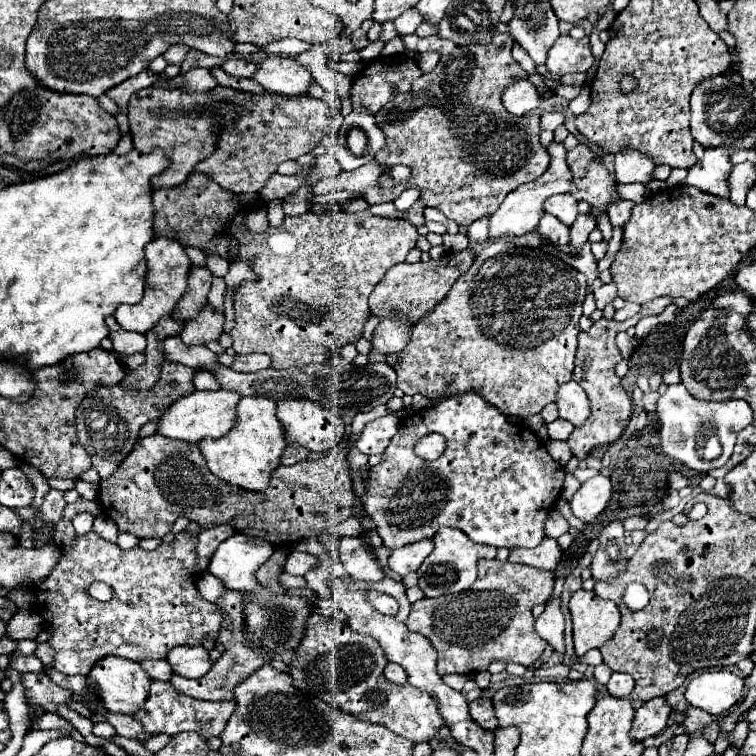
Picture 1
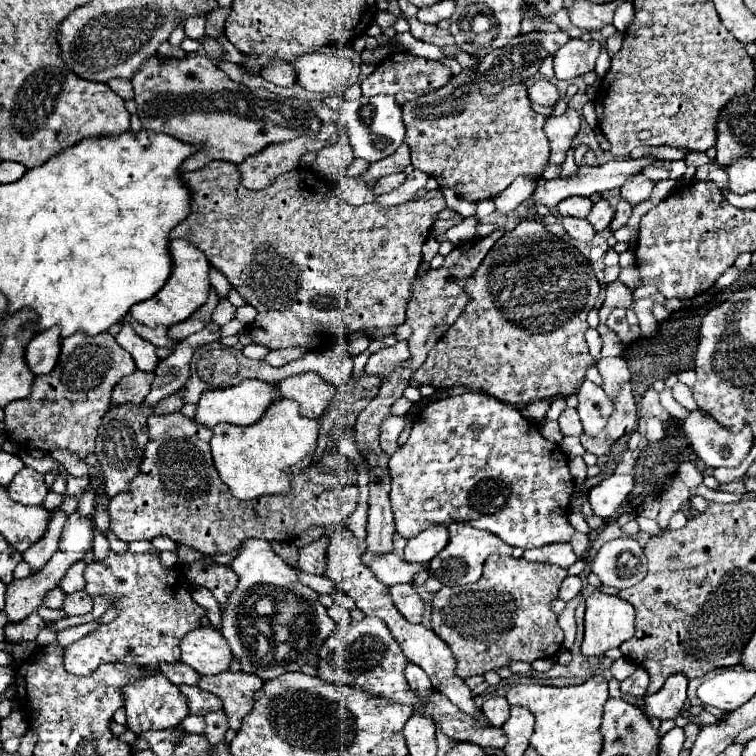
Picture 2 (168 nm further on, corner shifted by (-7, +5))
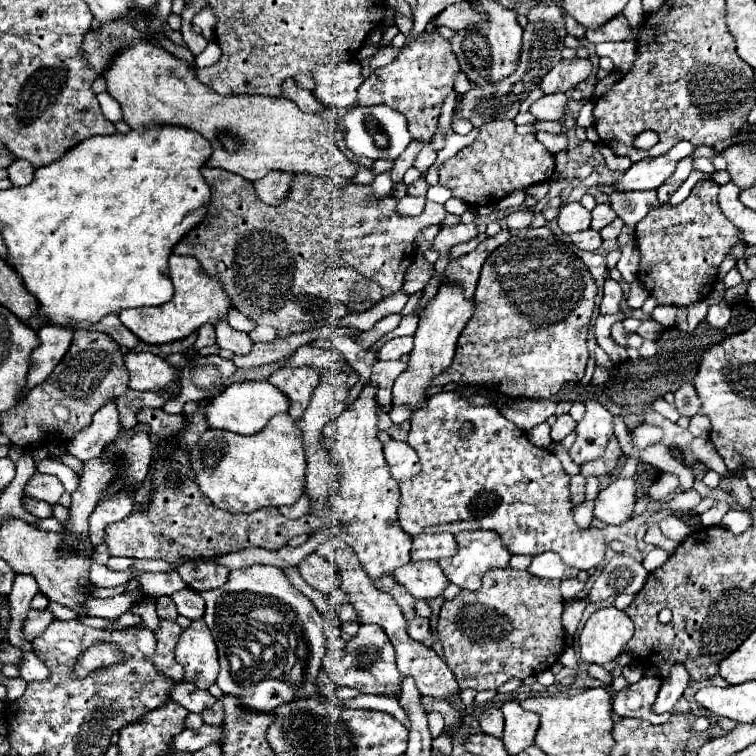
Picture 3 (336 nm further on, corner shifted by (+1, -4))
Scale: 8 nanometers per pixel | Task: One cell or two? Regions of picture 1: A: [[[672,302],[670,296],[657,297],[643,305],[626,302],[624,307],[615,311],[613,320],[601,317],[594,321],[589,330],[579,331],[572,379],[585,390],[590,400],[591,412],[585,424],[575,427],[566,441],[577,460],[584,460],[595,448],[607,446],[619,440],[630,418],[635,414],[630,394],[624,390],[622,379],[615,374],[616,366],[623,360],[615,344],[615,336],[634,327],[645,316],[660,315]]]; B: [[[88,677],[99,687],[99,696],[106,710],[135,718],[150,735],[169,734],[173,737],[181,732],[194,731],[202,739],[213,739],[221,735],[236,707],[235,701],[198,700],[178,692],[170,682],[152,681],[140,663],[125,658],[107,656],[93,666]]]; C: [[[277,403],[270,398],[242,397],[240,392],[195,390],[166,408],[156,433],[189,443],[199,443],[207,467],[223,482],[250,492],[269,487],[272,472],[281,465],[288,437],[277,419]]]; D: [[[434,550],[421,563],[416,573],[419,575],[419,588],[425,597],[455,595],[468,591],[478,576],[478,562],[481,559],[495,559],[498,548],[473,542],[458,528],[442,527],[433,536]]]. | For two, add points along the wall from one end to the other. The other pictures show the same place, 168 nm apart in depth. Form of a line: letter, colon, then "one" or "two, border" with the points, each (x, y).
A: two, border (641, 305), (639, 311), (631, 317), (621, 321), (613, 319)
B: two, border (152, 681), (144, 703), (131, 716)
C: two, border (242, 397), (236, 407), (235, 425), (220, 437), (205, 437), (198, 442)
D: one

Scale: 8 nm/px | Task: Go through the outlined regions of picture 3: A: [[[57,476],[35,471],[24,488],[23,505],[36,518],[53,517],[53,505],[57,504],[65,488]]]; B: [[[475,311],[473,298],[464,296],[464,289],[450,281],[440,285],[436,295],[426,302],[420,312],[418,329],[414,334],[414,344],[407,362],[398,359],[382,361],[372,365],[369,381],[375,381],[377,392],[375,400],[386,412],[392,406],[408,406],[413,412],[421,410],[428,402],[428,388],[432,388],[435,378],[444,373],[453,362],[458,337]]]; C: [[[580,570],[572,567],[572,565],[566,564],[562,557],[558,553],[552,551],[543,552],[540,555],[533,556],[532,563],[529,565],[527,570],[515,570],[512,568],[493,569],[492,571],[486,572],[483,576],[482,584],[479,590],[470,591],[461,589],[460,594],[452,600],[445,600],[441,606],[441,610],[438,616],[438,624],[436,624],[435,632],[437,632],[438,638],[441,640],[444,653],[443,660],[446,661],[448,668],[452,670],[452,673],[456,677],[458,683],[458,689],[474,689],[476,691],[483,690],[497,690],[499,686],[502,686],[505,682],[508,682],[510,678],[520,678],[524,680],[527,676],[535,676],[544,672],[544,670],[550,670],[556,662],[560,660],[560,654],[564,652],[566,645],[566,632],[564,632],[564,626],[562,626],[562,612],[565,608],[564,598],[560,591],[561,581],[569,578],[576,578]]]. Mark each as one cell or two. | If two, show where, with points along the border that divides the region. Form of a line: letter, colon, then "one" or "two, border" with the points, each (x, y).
A: two, border (24, 498), (40, 500), (52, 505)
B: two, border (407, 362), (407, 367), (392, 385), (390, 397), (393, 405)
C: two, border (526, 570), (537, 577), (557, 578), (560, 581)

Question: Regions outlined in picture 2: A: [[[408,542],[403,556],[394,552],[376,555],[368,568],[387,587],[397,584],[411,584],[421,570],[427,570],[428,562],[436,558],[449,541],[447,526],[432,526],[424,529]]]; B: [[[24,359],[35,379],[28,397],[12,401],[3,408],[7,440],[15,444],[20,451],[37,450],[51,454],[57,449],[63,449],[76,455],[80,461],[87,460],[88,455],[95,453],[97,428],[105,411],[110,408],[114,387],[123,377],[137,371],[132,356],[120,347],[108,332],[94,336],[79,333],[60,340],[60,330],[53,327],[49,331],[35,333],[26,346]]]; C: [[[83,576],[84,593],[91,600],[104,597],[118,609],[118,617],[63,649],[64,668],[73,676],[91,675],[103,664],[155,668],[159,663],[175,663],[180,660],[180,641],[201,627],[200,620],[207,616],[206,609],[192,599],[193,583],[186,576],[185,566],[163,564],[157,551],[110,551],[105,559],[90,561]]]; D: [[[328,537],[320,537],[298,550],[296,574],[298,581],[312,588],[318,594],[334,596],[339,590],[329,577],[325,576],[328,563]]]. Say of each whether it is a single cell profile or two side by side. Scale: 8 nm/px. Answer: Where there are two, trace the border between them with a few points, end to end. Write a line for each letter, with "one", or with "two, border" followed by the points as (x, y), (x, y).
A: two, border (401, 557), (410, 562), (426, 564)
B: two, border (61, 340), (60, 350), (53, 368), (49, 372), (35, 377)
C: one
D: two, border (296, 569), (312, 574), (324, 575)

